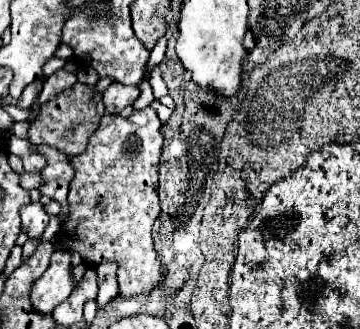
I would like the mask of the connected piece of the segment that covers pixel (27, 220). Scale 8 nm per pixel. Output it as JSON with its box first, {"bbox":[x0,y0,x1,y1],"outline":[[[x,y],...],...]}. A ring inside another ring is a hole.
{"bbox":[21,204,49,238],"outline":[[[25,204],[21,208],[21,220],[23,220],[23,230],[29,234],[29,238],[41,238],[43,230],[47,228],[49,214],[45,212],[43,204]]]}

